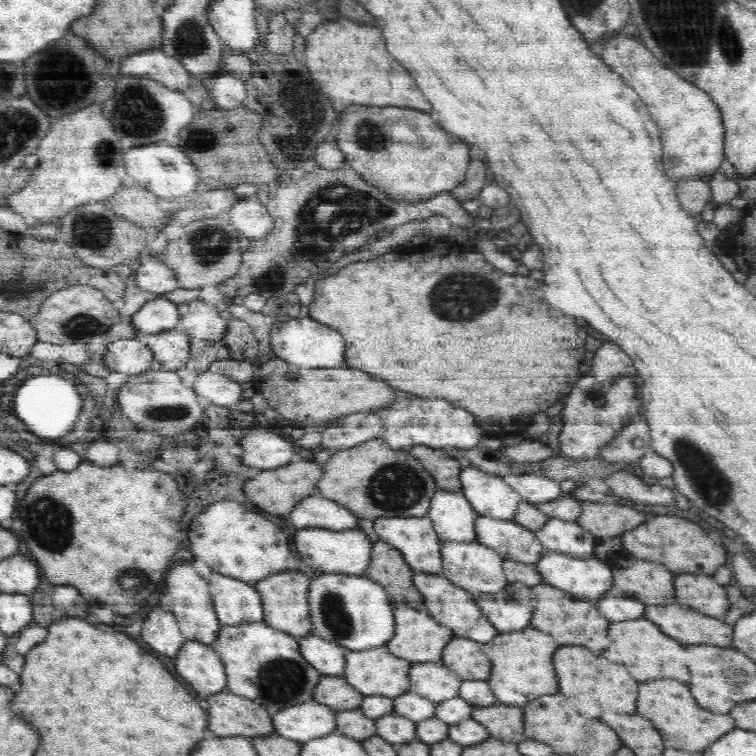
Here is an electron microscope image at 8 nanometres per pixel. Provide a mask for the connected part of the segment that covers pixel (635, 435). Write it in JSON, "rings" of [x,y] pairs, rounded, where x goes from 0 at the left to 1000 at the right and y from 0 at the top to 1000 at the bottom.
{"rings":[[[835,558],[799,590],[795,598],[796,607],[807,612],[841,611],[856,602],[857,587],[861,587],[858,566],[854,558]]]}

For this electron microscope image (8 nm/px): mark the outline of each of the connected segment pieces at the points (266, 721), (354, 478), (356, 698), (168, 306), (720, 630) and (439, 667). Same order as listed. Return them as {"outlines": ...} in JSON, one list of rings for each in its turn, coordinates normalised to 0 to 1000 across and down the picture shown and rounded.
{"outlines":[[[[302,913],[286,917],[275,923],[275,944],[278,944],[278,968],[286,974],[352,974],[362,968],[361,948],[341,927],[312,921]]],[[[505,579],[438,598],[419,642],[426,657],[442,660],[471,677],[475,685],[492,688],[561,683],[578,649],[574,631],[563,624],[556,610],[532,595],[516,593]]],[[[427,893],[415,913],[415,926],[439,939],[468,939],[480,927],[478,915],[458,905],[454,894]]],[[[210,392],[206,397],[193,399],[183,413],[176,415],[173,430],[188,447],[192,447],[196,442],[234,434],[239,417],[241,405]]],[[[853,802],[851,815],[865,817],[881,839],[902,847],[910,853],[944,853],[963,858],[970,854],[970,827],[926,812],[913,803],[897,802]]],[[[585,876],[546,877],[541,886],[542,915],[571,929],[585,929],[606,922],[612,901],[604,889]]]]}

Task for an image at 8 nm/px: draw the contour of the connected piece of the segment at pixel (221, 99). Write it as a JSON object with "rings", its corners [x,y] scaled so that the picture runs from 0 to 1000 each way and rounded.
{"rings":[[[291,94],[291,99],[283,102],[275,114],[278,128],[291,146],[310,146],[320,140],[320,132],[325,130],[323,107],[317,107],[304,97]]]}

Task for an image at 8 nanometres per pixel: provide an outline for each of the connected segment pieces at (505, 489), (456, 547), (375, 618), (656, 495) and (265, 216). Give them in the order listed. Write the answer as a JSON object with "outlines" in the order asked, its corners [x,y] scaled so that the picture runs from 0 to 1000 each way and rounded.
{"outlines":[[[[616,619],[607,628],[611,646],[608,651],[615,653],[620,665],[634,683],[646,683],[647,685],[677,689],[685,675],[687,667],[692,659],[683,652],[665,631],[646,628],[630,619]]],[[[630,714],[622,717],[589,716],[583,721],[583,737],[586,750],[582,761],[594,766],[603,775],[630,787],[664,786],[665,778],[671,775],[669,758],[665,753],[664,737],[659,729],[632,718]]],[[[421,762],[409,772],[407,795],[413,839],[431,844],[434,849],[447,849],[463,861],[505,854],[521,841],[521,802],[516,788],[508,775],[484,762]]],[[[825,622],[802,630],[802,638],[810,652],[817,657],[831,659],[841,665],[854,667],[894,667],[892,648],[864,639],[857,643],[849,632],[828,626]]],[[[336,261],[315,262],[295,284],[307,294],[319,312],[331,317],[345,316],[361,300],[354,276]]]]}

